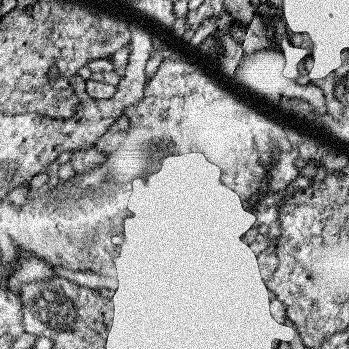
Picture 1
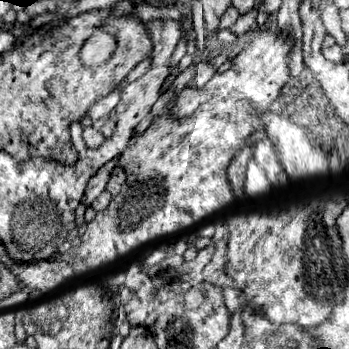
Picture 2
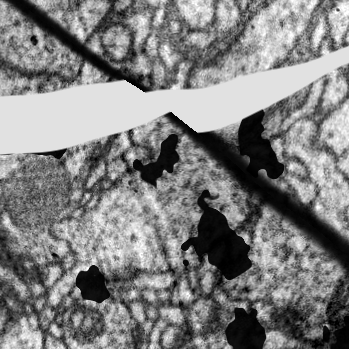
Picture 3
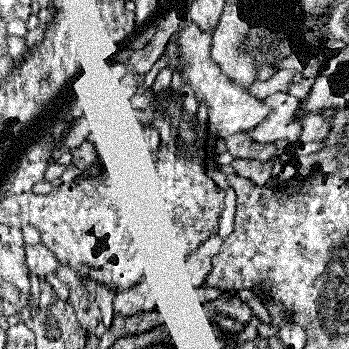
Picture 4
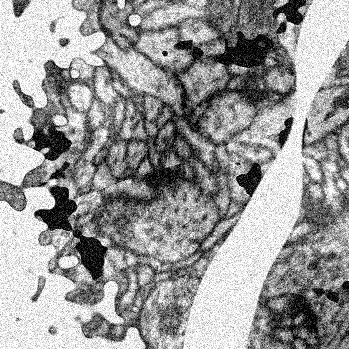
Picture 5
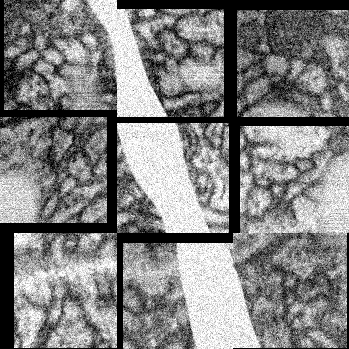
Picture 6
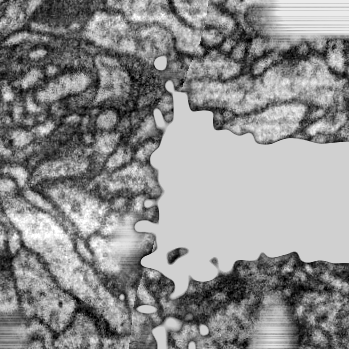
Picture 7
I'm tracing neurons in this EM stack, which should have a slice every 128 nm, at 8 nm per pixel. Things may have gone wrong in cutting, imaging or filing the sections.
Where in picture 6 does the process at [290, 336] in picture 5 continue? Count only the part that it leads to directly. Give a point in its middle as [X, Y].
[301, 316]

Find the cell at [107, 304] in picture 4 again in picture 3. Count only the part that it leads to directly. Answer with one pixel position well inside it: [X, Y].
[178, 315]

